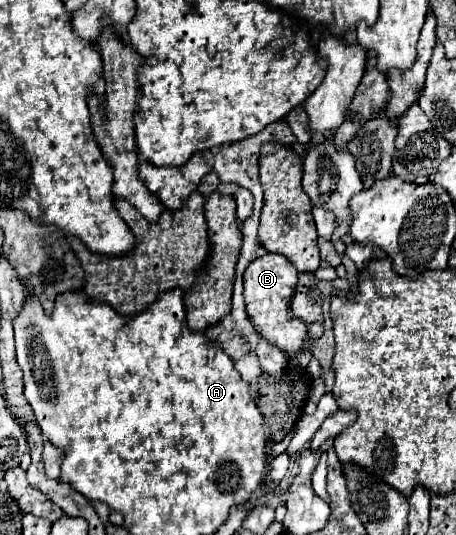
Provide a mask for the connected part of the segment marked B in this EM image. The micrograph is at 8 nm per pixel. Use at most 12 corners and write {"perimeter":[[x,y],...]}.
{"perimeter":[[279,254],[245,272],[245,304],[263,338],[289,356],[305,346],[293,316],[297,270]]}

